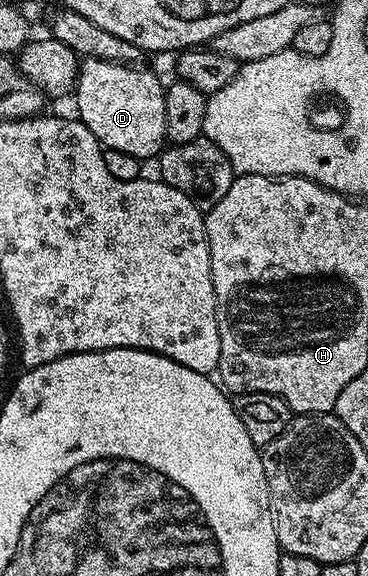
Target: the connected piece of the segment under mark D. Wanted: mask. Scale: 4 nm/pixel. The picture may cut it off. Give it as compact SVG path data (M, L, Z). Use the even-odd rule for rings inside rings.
M85 59L76 78L75 115L104 148L134 154L141 162L159 157L166 144L165 85L148 66Z

